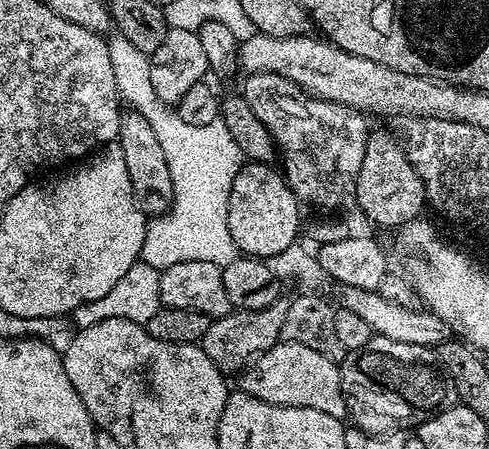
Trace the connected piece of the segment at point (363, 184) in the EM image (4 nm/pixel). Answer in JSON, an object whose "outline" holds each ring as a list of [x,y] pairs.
{"outline":[[[378,129],[369,134],[366,139],[366,150],[364,151],[364,163],[360,163],[360,175],[356,175],[356,195],[354,196],[357,208],[362,208],[362,213],[370,221],[375,221],[378,225],[383,225],[386,229],[397,230],[399,227],[406,225],[409,221],[415,220],[418,213],[423,208],[427,208],[428,202],[424,183],[420,175],[412,167],[408,159],[403,142],[398,141],[390,133]]]}

